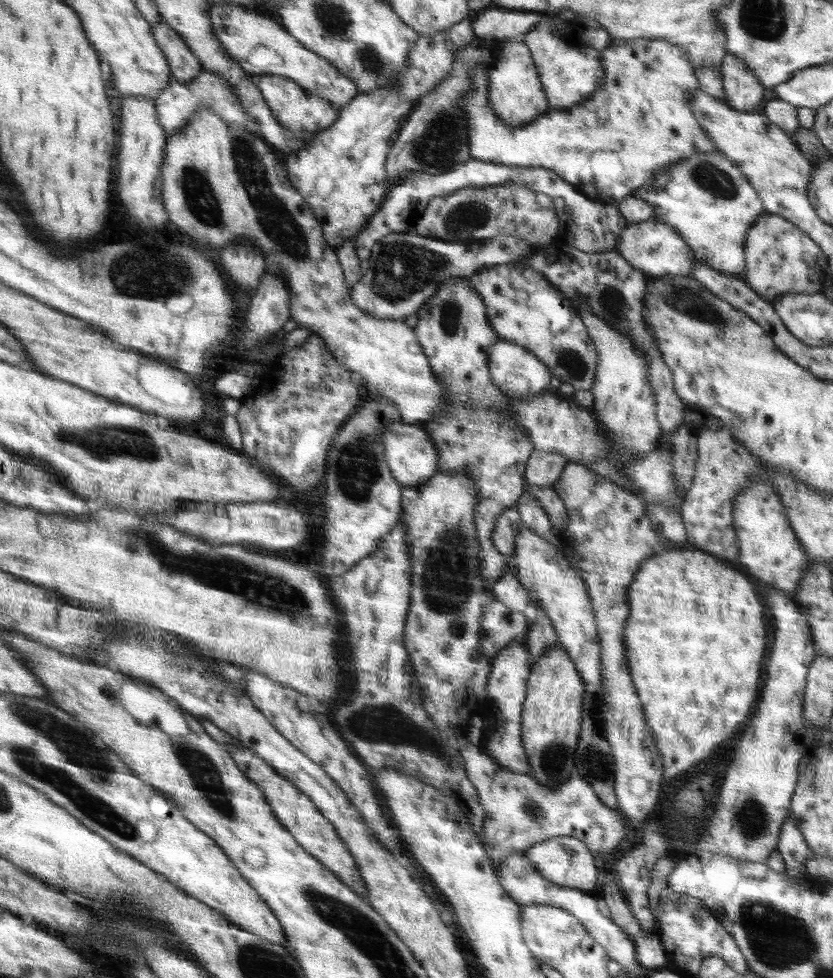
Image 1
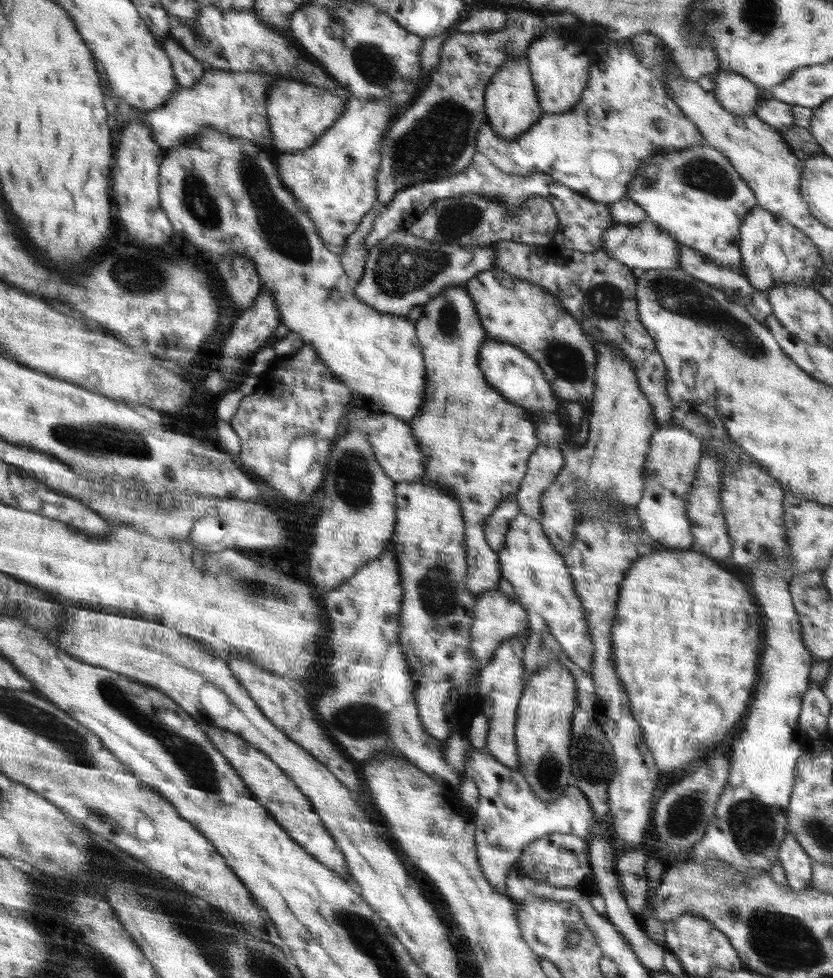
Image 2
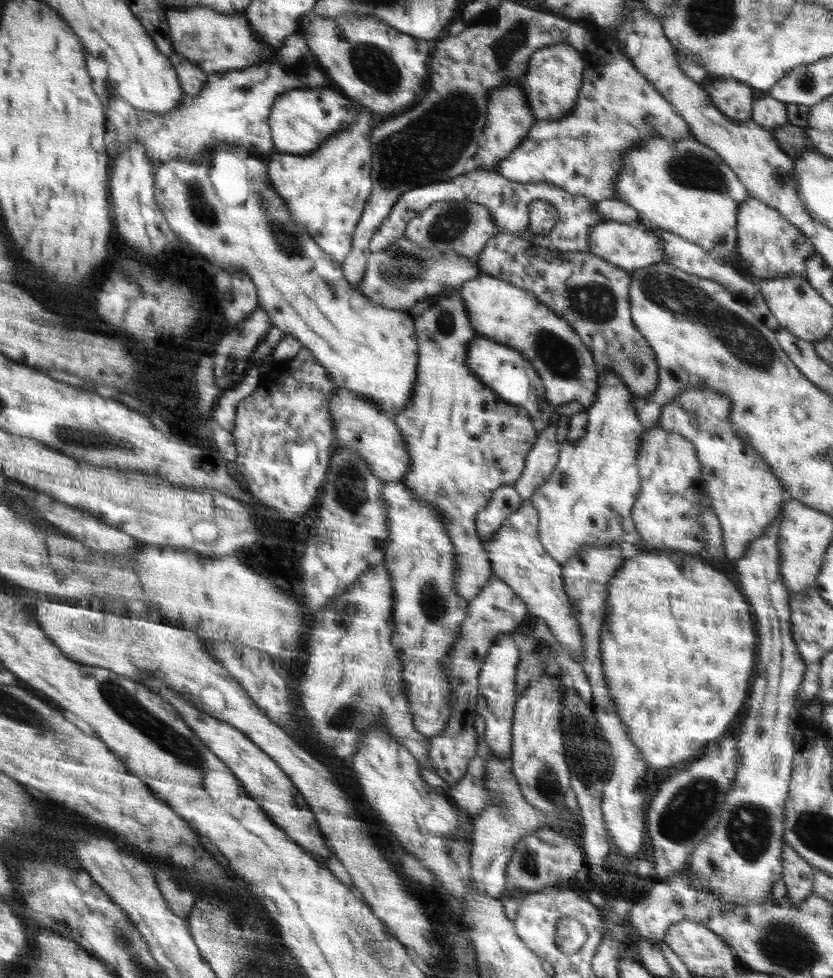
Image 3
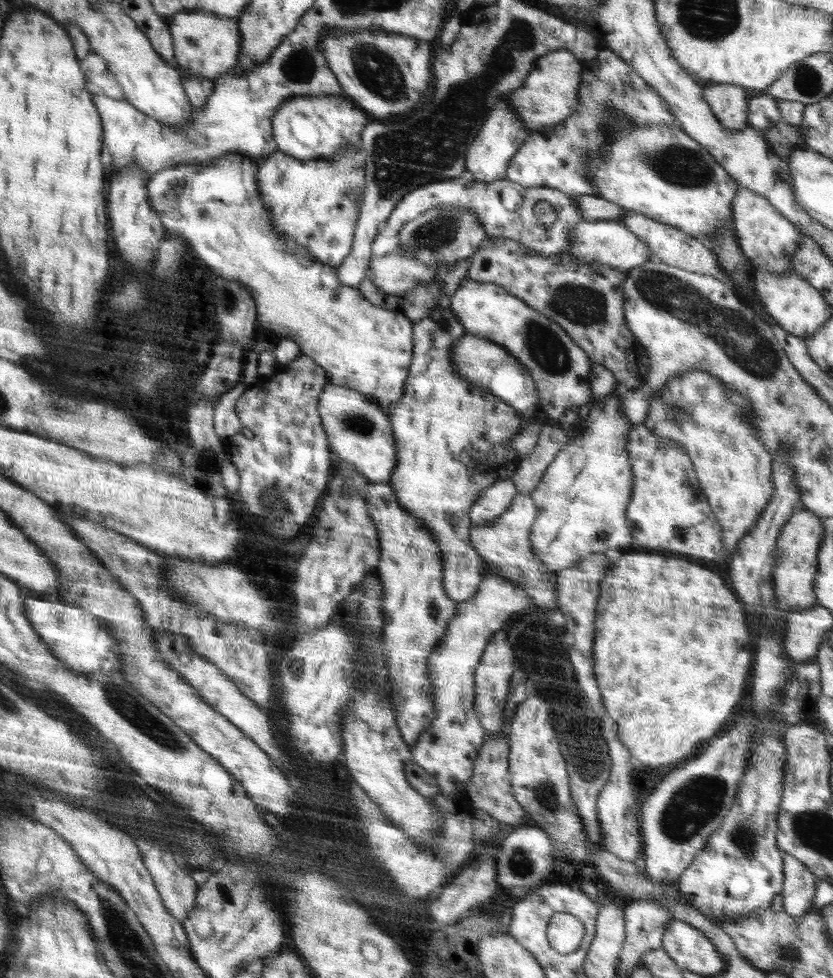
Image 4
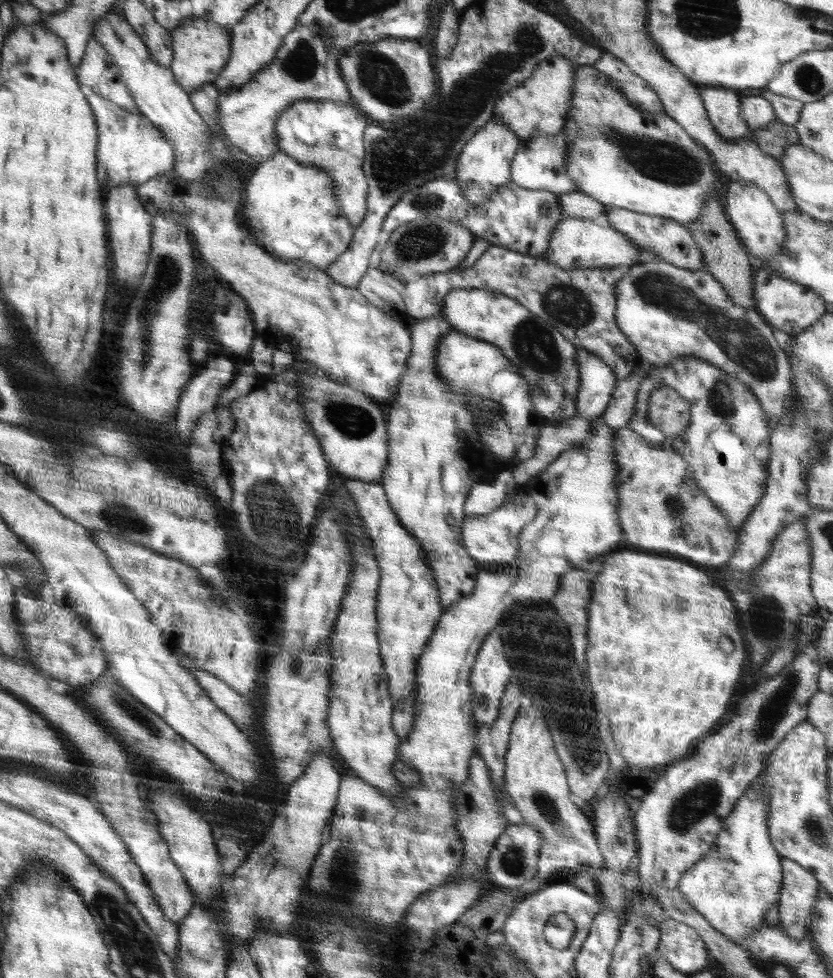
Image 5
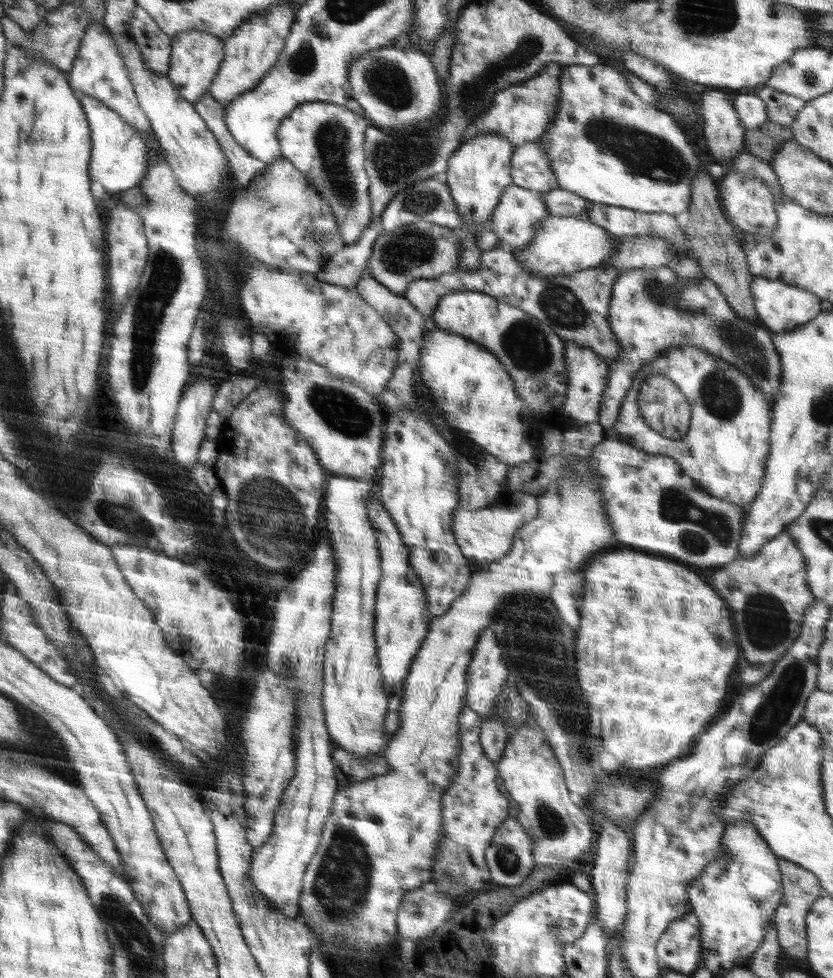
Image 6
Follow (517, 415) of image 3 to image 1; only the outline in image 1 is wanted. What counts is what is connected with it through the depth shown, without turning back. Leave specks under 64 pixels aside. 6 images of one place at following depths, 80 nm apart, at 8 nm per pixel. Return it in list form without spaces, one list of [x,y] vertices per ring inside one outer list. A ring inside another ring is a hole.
[[[449,278],[441,283],[437,292],[432,295],[416,312],[418,321],[413,328],[424,354],[428,357],[431,371],[435,378],[443,384],[447,398],[451,400],[453,409],[444,413],[437,419],[422,422],[424,430],[427,430],[431,441],[435,443],[440,456],[438,473],[452,475],[456,471],[468,469],[470,479],[474,481],[474,487],[478,491],[478,502],[475,504],[473,522],[476,527],[476,537],[481,549],[479,550],[479,575],[487,586],[493,586],[507,570],[507,558],[496,550],[492,542],[492,532],[496,526],[499,514],[503,510],[516,506],[522,495],[525,482],[525,469],[528,458],[535,450],[530,437],[524,429],[519,429],[511,419],[511,410],[505,394],[492,382],[488,370],[488,355],[491,344],[499,340],[499,335],[491,327],[487,317],[487,308],[483,298],[473,290],[473,286],[466,278]]]

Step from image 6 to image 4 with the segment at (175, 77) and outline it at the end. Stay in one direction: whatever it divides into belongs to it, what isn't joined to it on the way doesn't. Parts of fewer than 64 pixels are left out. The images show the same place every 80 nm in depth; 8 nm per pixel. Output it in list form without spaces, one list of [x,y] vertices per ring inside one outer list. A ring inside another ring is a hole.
[[[190,11],[172,16],[168,25],[173,38],[174,65],[181,76],[191,74],[214,80],[230,72],[243,53],[243,39],[236,19],[206,11]]]

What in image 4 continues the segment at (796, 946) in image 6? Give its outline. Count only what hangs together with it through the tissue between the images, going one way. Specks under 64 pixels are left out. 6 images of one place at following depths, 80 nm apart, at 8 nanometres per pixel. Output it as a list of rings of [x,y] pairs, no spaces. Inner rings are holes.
[[[787,852],[783,853],[783,889],[781,890],[784,911],[793,918],[801,918],[814,907],[817,885],[815,877],[803,862]]]

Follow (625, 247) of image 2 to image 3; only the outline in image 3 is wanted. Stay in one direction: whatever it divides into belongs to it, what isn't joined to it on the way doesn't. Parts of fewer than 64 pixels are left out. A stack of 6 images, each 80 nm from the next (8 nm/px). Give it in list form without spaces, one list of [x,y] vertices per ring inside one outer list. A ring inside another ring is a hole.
[[[602,221],[589,230],[589,254],[598,256],[613,265],[632,272],[658,262],[665,262],[663,246],[659,238],[652,234],[650,227],[642,223],[621,223],[616,221]]]

